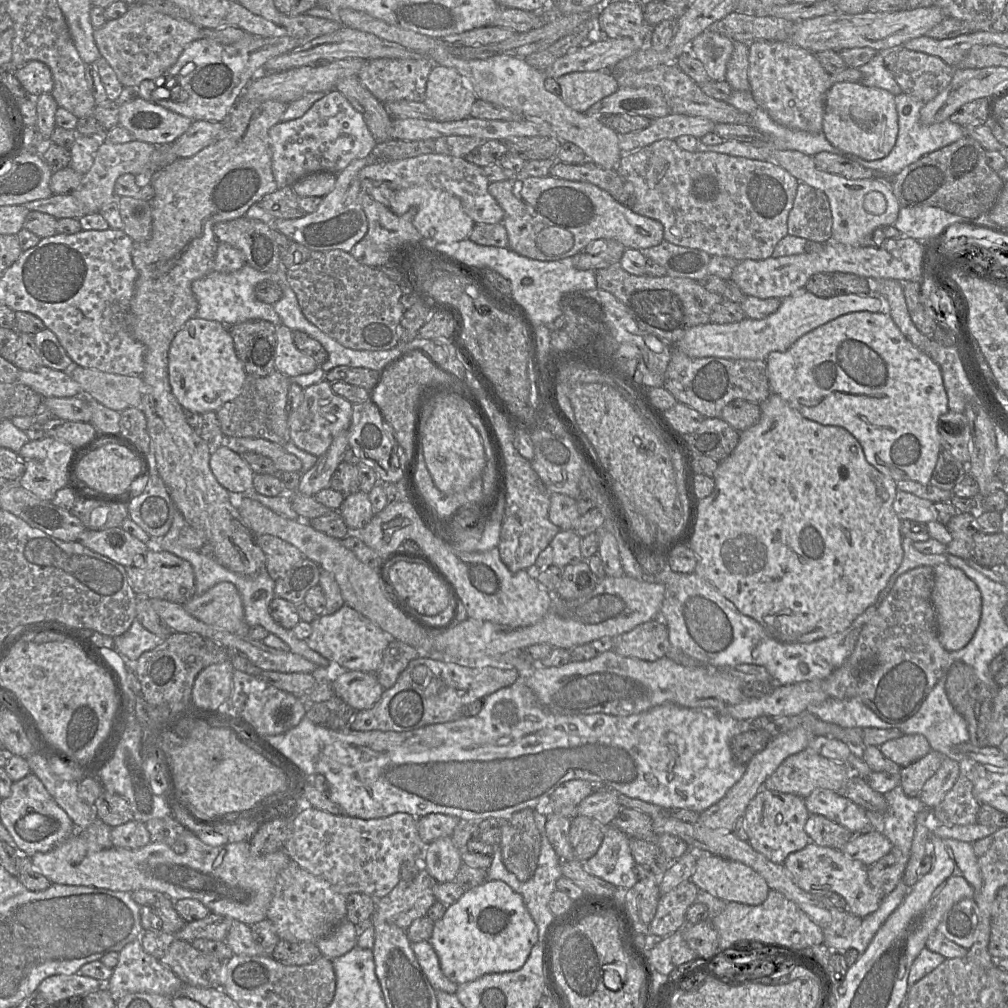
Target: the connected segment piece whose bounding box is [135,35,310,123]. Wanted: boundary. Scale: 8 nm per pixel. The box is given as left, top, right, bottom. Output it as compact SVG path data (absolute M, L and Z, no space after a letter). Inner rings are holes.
M247 35L233 44L225 45L211 39L200 38L185 47L176 63L165 72L159 83L152 80L143 80L136 87L135 95L190 118L192 121L222 123L247 86L262 72L266 61L285 54L308 41L310 40L289 36L261 37ZM169 80L172 80L174 85L171 84L168 88L164 87L165 82ZM173 86L180 86L182 90L188 93L188 98L184 102L175 102L168 99Z

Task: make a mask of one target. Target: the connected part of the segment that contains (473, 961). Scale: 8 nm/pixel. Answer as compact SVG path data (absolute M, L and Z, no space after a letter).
M486 880L469 890L446 909L444 916L434 922L429 940L438 955L441 970L452 982L461 985L491 973L519 970L527 961L531 949L538 942L538 927L529 913L523 897L500 880Z

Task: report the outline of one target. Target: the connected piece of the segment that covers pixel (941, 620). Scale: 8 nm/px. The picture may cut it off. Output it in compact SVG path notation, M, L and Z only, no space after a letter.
M938 564L933 567L933 571L931 600L935 610L939 640L948 652L957 651L969 643L977 630L982 611L981 593L977 585L959 568L950 564Z

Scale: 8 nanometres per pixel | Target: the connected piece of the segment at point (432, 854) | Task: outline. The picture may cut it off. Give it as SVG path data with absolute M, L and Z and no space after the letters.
M451 837L439 838L430 844L427 844L426 864L428 873L438 883L455 881L459 869L463 864L461 859L461 851L454 846Z

